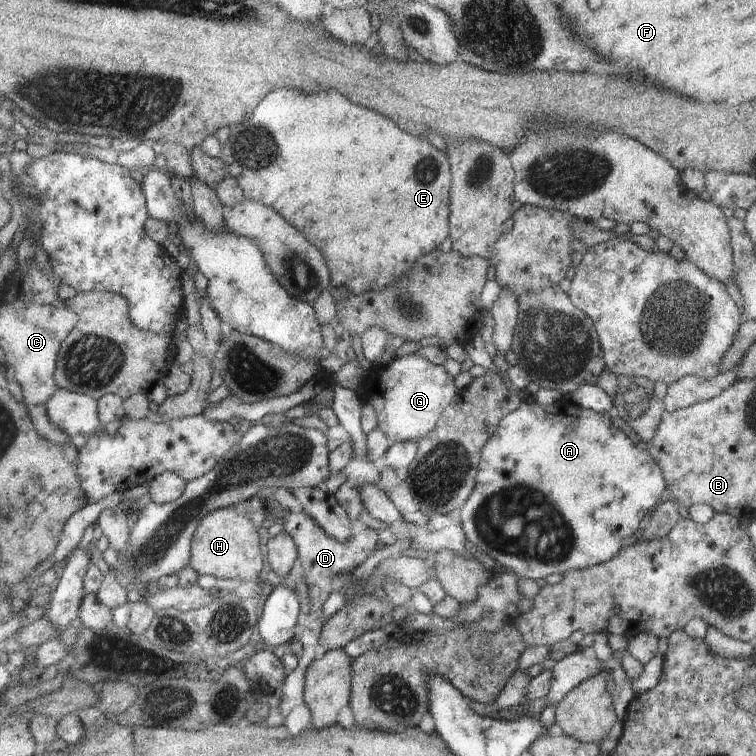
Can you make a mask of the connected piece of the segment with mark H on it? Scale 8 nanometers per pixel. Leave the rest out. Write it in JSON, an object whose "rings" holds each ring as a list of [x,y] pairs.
{"rings":[[[235,505],[215,509],[207,513],[199,523],[192,540],[191,567],[199,574],[221,579],[256,582],[263,570],[261,536],[249,514],[239,512]]]}

